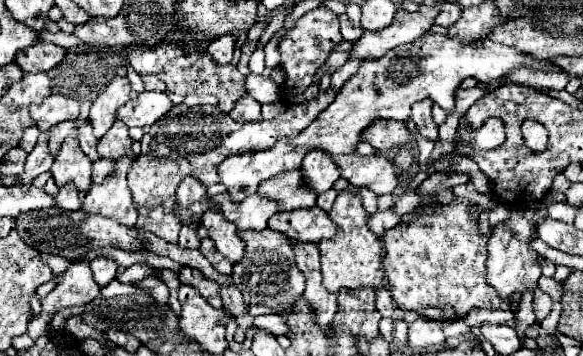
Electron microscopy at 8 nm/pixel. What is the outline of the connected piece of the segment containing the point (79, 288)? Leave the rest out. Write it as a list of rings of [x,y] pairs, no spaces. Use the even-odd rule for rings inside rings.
[[[73,262],[67,270],[67,274],[61,276],[55,290],[51,290],[43,302],[41,312],[31,312],[27,326],[27,334],[37,340],[39,334],[43,334],[45,327],[51,322],[51,318],[69,306],[81,306],[89,304],[99,296],[99,284],[93,280],[91,268],[87,262]]]

